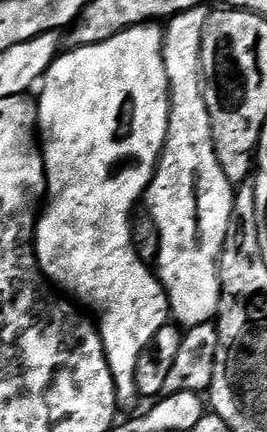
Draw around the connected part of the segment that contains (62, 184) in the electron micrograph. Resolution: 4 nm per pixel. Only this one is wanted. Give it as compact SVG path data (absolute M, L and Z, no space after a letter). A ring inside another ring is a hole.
M154 22L123 30L123 34L115 34L115 38L107 38L107 42L99 42L95 46L83 46L62 51L53 61L52 66L45 71L43 83L40 85L40 88L42 87L41 100L36 101L37 127L40 132L39 143L41 157L45 159L45 183L47 185L47 203L37 217L35 237L37 261L41 267L41 273L50 285L56 286L66 297L72 298L78 305L84 306L95 317L95 323L100 331L101 341L107 354L107 366L111 366L111 378L115 382L117 407L122 413L129 412L125 414L133 414L138 411L139 397L135 386L135 370L139 366L139 358L143 354L143 350L147 350L151 338L155 338L155 334L159 334L159 330L166 327L171 316L165 288L157 279L154 269L139 258L131 234L133 225L131 217L138 207L136 204L142 203L145 193L149 191L149 184L157 173L157 163L161 160L161 151L165 148L165 139L169 129L169 79L163 62L164 45L165 34L162 25Z

